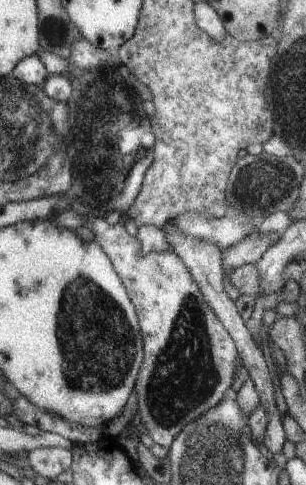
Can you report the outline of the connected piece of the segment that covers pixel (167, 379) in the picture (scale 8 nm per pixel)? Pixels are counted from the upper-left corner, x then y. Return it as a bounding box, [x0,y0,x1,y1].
[86,216,236,449]

